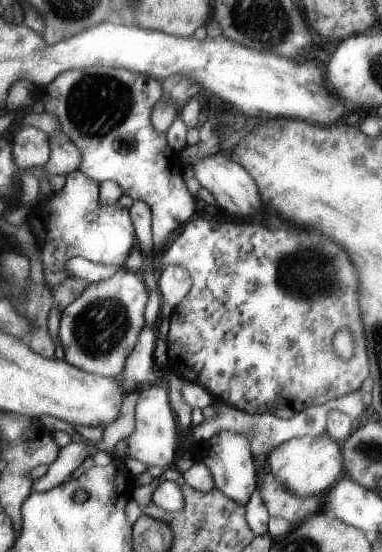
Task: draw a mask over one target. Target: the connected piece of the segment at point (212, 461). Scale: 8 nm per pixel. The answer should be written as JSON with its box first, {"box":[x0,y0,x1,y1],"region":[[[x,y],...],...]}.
{"box":[192,431,257,506],"region":[[[229,431],[216,432],[207,442],[209,448],[203,453],[203,444],[196,444],[192,454],[196,462],[204,462],[210,467],[213,476],[213,486],[223,491],[229,498],[240,505],[246,506],[257,486],[257,468],[251,452],[251,438],[245,434]]]}

